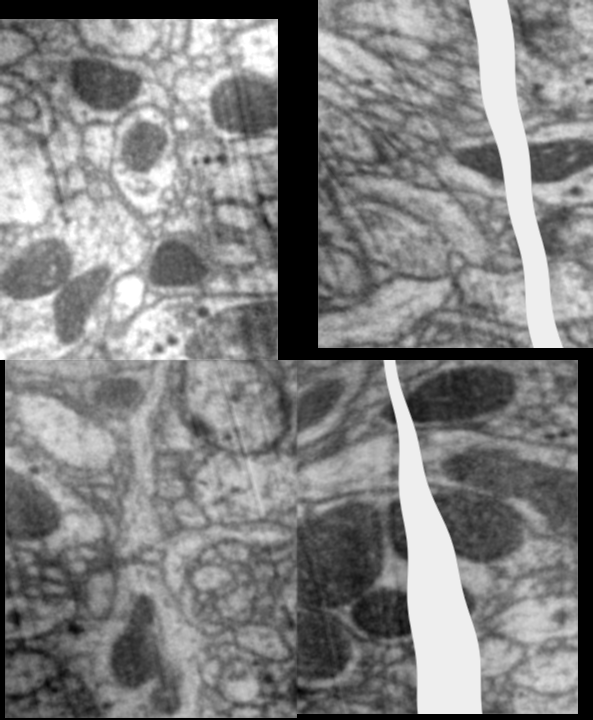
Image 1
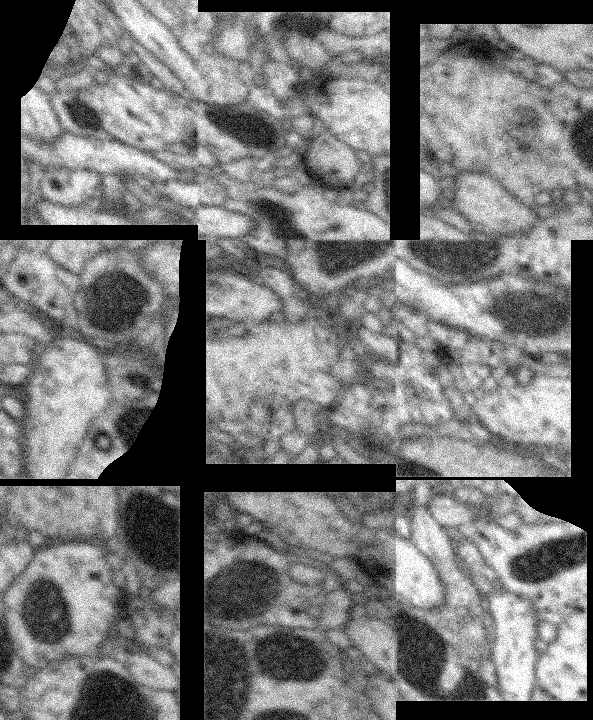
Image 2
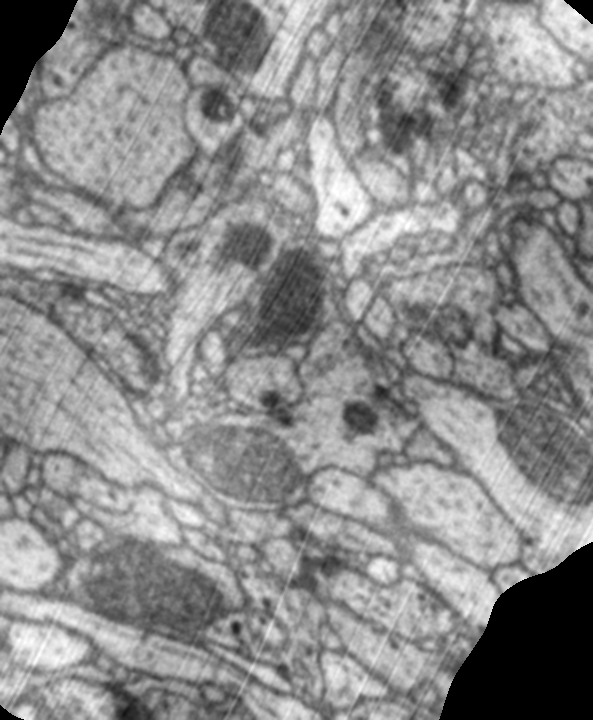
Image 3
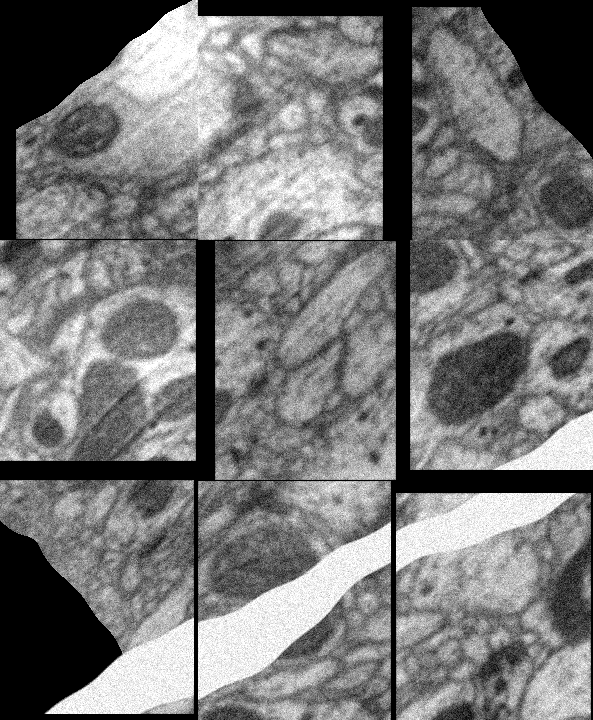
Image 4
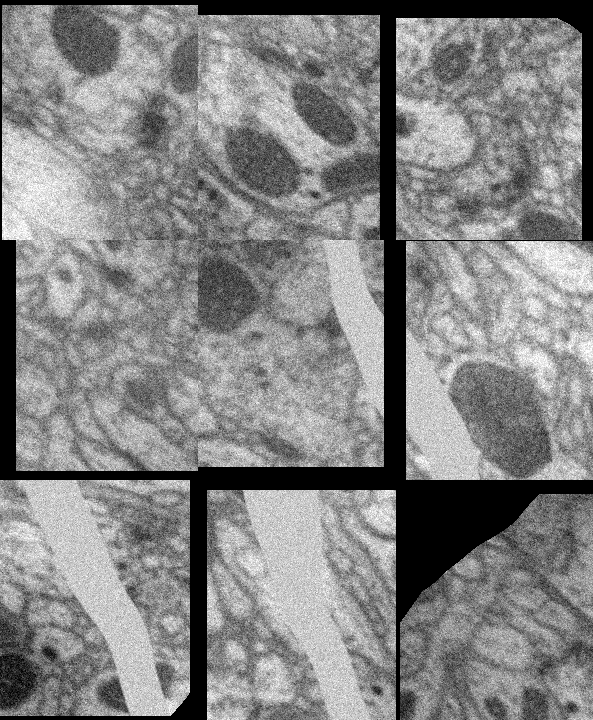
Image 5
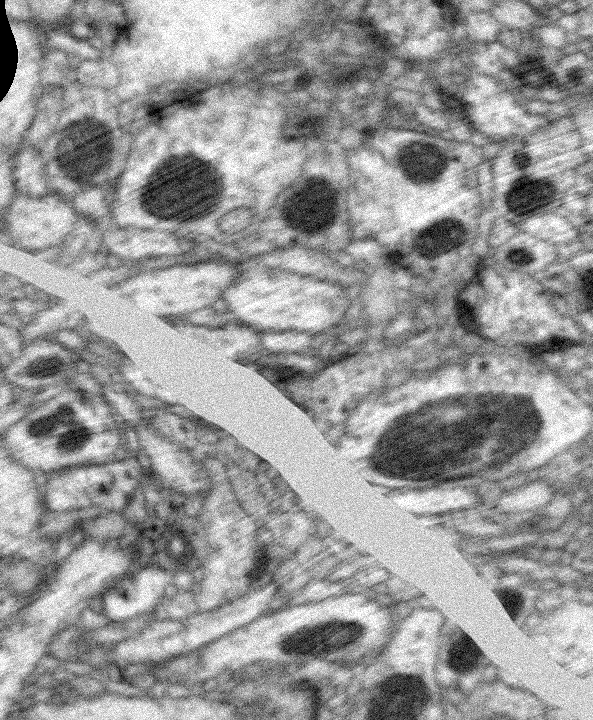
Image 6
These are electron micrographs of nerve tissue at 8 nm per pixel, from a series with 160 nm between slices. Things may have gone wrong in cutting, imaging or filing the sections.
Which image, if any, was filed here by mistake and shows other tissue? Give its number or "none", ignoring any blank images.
3

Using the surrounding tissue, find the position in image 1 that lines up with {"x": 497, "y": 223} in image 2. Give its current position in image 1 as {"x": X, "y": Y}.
{"x": 60, "y": 659}

